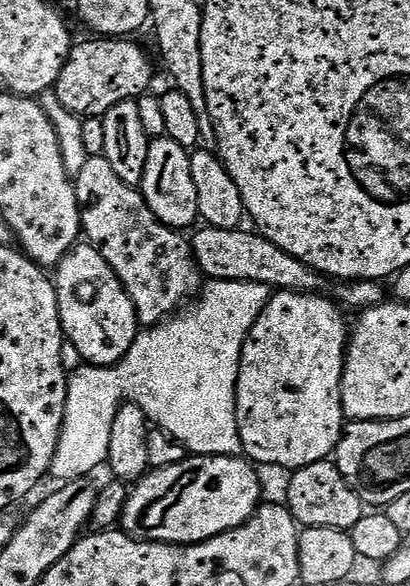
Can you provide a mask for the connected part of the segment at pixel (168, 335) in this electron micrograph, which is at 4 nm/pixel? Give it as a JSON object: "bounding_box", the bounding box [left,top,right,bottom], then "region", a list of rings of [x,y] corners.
{"bounding_box":[51,280,271,482],"region":[[[209,280],[208,283],[200,289],[199,297],[201,296],[201,304],[190,303],[184,310],[178,311],[176,314],[170,316],[164,324],[158,324],[156,328],[145,328],[144,330],[138,331],[131,350],[118,364],[114,364],[108,368],[83,366],[79,370],[72,372],[69,376],[69,385],[67,386],[67,406],[65,407],[65,417],[63,418],[63,426],[61,427],[61,441],[55,450],[55,458],[53,459],[53,467],[51,469],[52,479],[61,480],[57,482],[72,482],[82,478],[89,478],[94,475],[92,472],[95,471],[100,464],[102,467],[102,465],[108,461],[109,447],[111,446],[111,428],[115,426],[115,416],[119,414],[122,404],[126,402],[138,404],[143,410],[143,414],[156,425],[158,429],[169,432],[175,438],[179,438],[179,442],[183,442],[183,446],[194,456],[238,455],[238,453],[242,451],[241,431],[237,425],[237,379],[241,373],[241,355],[243,354],[243,346],[247,342],[250,330],[255,326],[255,322],[260,318],[263,314],[263,310],[269,304],[270,295],[271,289],[268,288],[266,284],[260,284],[259,282]]]}

